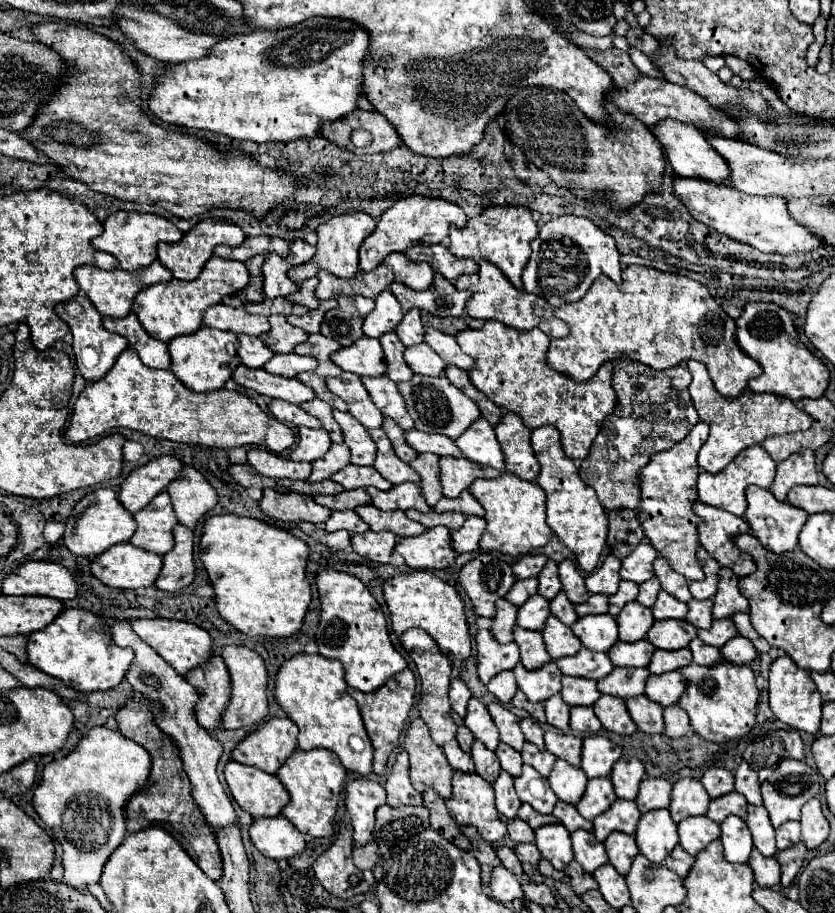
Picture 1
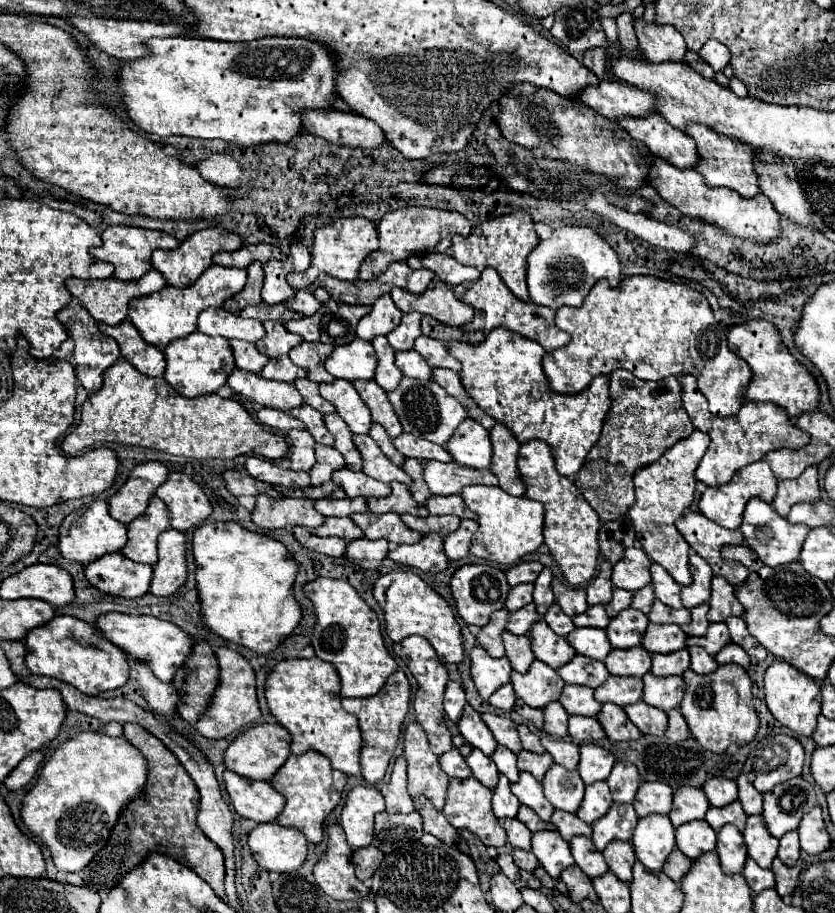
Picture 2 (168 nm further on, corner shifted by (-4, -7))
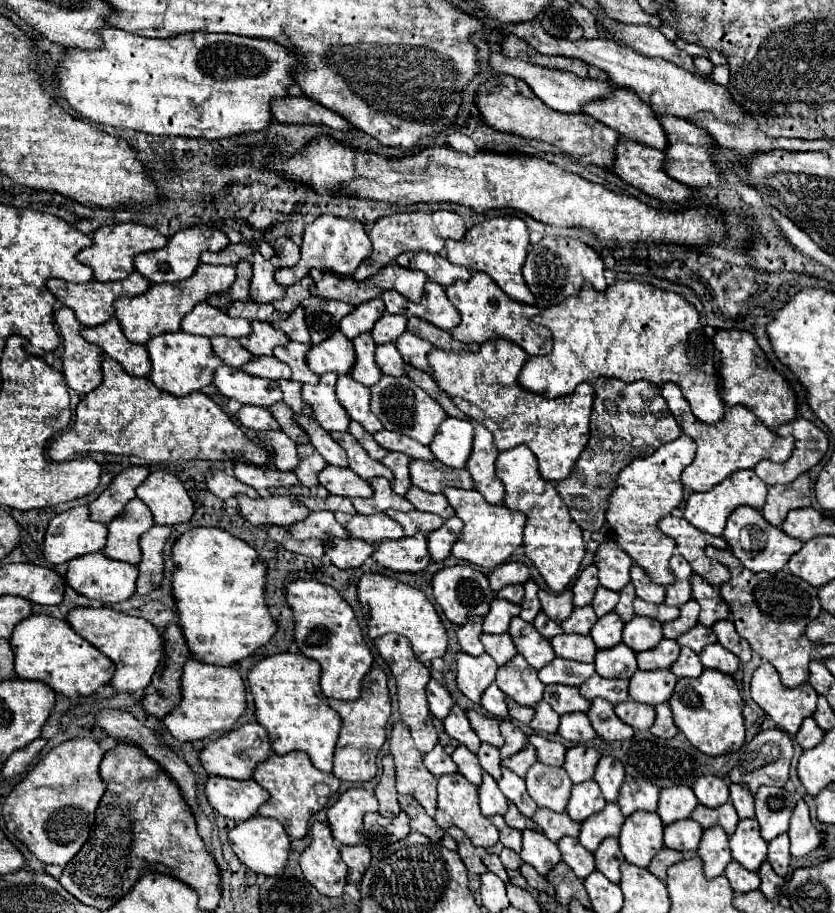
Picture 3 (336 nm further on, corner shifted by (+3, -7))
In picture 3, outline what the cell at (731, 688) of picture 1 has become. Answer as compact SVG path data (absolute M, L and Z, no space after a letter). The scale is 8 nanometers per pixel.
M705 669L697 679L679 679L671 695L669 707L673 711L673 719L679 731L689 739L693 747L697 747L705 755L725 755L729 751L737 751L745 743L743 699L735 679L727 673Z

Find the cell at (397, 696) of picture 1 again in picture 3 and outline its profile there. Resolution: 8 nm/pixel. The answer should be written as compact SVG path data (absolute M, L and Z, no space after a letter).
M373 667L363 679L361 697L355 701L329 699L329 705L341 715L343 727L335 749L333 775L343 781L369 781L377 773L377 753L385 743L385 727L391 715L391 697L387 687L387 673L381 667Z

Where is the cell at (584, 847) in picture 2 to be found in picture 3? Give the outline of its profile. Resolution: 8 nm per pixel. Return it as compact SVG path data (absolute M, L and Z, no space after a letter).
M563 837L559 839L559 851L563 855L563 861L575 871L579 879L585 879L589 873L595 871L595 857L591 851L587 851L579 839L573 837Z

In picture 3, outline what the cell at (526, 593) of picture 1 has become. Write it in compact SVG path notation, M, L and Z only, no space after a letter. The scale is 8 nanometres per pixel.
M507 585L497 593L497 599L505 599L511 603L523 603L523 595L525 595L523 585Z

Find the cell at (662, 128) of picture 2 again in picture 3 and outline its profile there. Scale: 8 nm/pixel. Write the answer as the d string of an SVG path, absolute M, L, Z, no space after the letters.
M619 89L615 99L607 99L607 103L591 103L585 113L631 141L659 151L667 149L667 135L663 127L659 127L655 113L633 91Z

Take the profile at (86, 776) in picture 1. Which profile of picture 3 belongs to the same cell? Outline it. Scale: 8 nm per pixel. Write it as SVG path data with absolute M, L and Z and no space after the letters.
M77 737L69 739L55 749L51 749L27 775L17 787L9 793L5 805L3 805L3 817L7 823L7 829L27 845L27 849L43 863L47 865L59 865L65 867L85 845L89 839L95 811L99 807L99 801L105 793L105 781L101 779L99 765L103 761L105 751L99 747L99 743L91 737Z

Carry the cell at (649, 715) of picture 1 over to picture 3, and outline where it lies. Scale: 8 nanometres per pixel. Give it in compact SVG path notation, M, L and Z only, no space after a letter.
M625 701L625 703L615 705L615 713L623 723L627 723L639 731L649 731L651 725L655 723L655 709L651 705Z

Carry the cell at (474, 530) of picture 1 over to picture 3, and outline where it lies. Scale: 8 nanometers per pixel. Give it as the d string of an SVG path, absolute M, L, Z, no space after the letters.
M451 517L443 523L443 527L439 531L433 531L427 535L429 539L429 553L433 561L443 561L451 555L451 547L457 541L461 529L463 529L463 521L457 517Z

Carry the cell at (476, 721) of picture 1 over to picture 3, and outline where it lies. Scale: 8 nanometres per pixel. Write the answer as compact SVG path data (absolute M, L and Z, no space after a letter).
M455 705L451 709L451 713L447 715L447 719L443 721L443 725L445 725L445 733L451 735L453 739L457 739L461 745L465 745L469 751L473 751L473 753L479 751L481 741L475 735L475 731L473 731L473 727L471 727L471 723L461 707Z

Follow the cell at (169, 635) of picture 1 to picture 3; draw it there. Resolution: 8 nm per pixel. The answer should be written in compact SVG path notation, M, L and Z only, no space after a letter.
M77 607L67 617L69 625L101 653L105 653L117 667L111 685L115 691L143 691L149 687L159 663L165 657L165 641L157 627L143 617L113 611L109 607Z

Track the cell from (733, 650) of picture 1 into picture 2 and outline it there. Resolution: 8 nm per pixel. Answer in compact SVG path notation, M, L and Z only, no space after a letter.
M728 643L722 651L718 651L718 653L714 655L714 659L716 659L720 665L736 663L736 665L740 665L740 667L744 667L744 669L748 669L748 665L750 665L750 657L748 657L746 651L744 651L742 647L738 647L736 643Z

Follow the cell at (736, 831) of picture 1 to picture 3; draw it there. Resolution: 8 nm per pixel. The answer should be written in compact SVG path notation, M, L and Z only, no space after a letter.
M709 827L703 833L701 845L697 849L697 855L703 859L705 865L705 875L719 877L723 875L725 867L733 861L731 851L729 851L729 837L721 827Z

